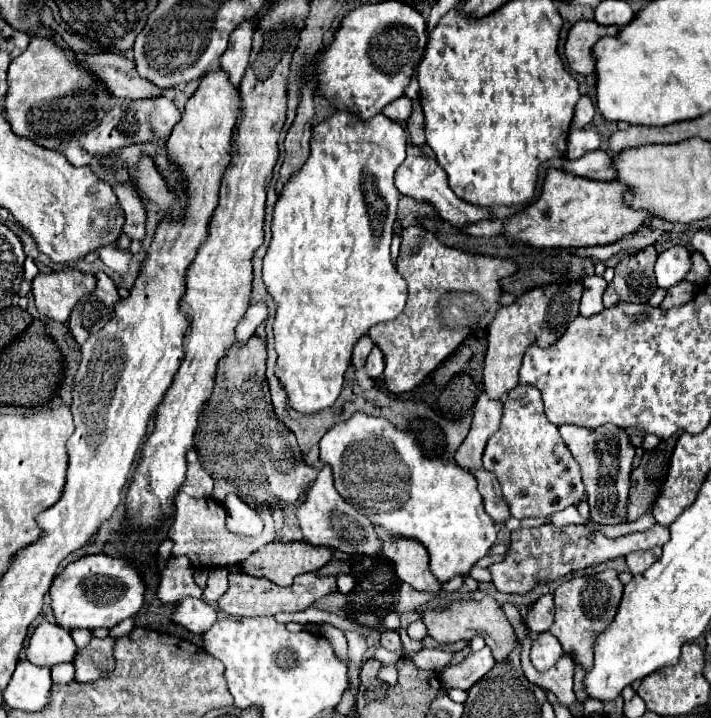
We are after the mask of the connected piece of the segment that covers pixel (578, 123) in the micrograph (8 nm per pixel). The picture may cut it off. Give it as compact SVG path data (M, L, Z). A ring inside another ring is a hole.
M581 96L575 106L575 116L573 116L571 128L587 128L589 122L593 120L593 114L595 114L593 100L589 96Z

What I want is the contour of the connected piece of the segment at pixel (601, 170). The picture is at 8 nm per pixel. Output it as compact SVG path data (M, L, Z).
M603 150L589 152L589 154L581 156L579 160L567 160L563 168L577 176L585 176L585 178L593 178L593 180L615 180L613 156Z

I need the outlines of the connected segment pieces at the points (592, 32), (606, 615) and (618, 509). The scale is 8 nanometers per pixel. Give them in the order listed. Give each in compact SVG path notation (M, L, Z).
M579 20L567 34L565 42L565 58L573 72L577 74L593 74L593 58L591 48L603 36L617 34L617 26L601 26L595 20Z
M605 570L593 576L571 578L555 590L555 620L549 632L561 642L563 654L571 656L583 670L593 668L593 646L597 636L613 622L623 596L623 584L615 570Z
M561 424L559 434L573 458L581 466L583 482L587 490L587 500L591 508L591 520L597 524L621 524L627 516L629 502L629 472L635 456L635 446L631 444L627 432L615 424L605 424L599 428L583 428L573 424Z

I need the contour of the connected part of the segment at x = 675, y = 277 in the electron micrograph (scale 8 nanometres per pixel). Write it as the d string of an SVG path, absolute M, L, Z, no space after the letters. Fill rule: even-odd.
M673 246L659 254L655 262L655 278L659 288L671 288L673 284L681 282L683 276L689 272L691 260L689 250L685 246Z

